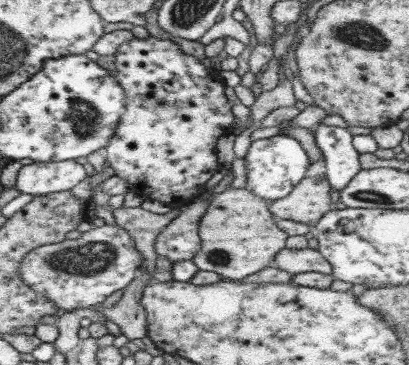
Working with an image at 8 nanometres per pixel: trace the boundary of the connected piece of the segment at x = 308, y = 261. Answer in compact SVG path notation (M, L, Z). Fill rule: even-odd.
M284 248L273 261L274 268L288 272L293 276L302 272L320 272L332 275L333 267L319 250L315 249L288 249Z

